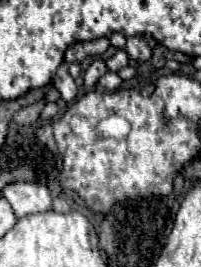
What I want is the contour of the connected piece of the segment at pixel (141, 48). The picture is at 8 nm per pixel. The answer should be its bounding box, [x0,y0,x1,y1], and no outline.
[126,36,152,64]

